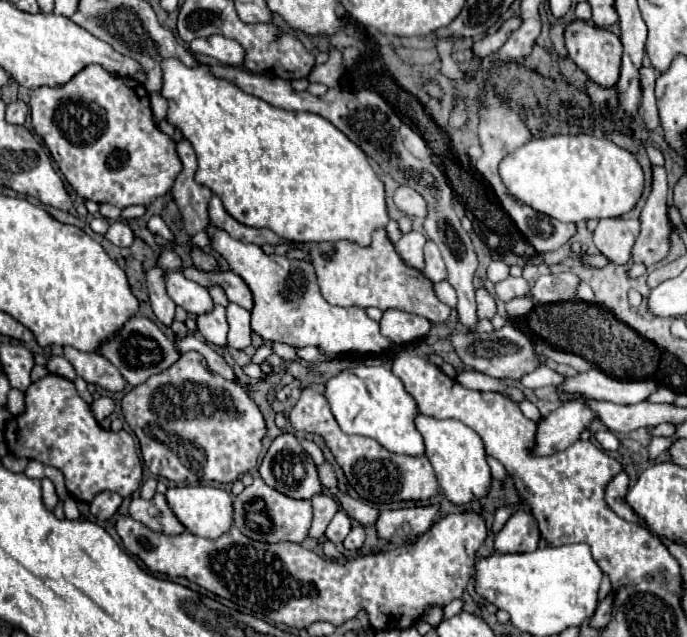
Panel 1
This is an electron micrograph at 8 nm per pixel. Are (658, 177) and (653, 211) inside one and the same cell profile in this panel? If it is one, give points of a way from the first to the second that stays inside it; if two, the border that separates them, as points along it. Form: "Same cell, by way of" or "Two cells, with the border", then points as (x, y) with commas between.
Same cell, by way of (659, 194)

